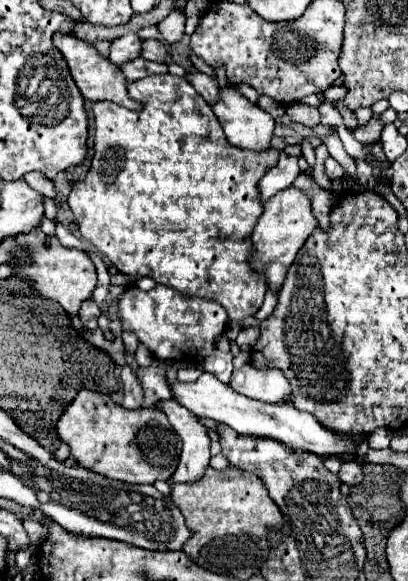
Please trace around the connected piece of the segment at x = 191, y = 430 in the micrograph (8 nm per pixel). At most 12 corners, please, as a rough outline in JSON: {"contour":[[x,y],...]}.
{"contour":[[172,400],[156,406],[184,446],[170,482],[196,482],[210,462],[208,428]]}

